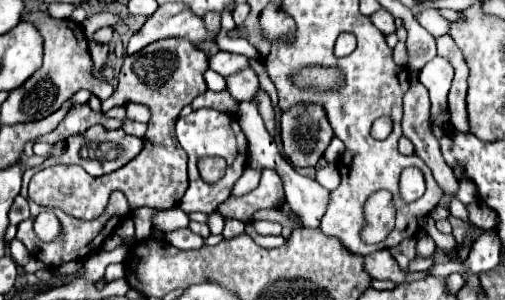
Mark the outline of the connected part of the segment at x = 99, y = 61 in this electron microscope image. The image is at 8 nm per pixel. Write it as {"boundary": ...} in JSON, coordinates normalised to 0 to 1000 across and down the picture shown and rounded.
{"boundary":[[[182,137],[178,143],[178,157],[174,157],[174,170],[178,170],[178,190],[182,190],[182,250],[190,250],[190,243],[198,243],[206,223],[210,223],[210,197],[214,197],[214,143],[190,143],[190,137]]]}

